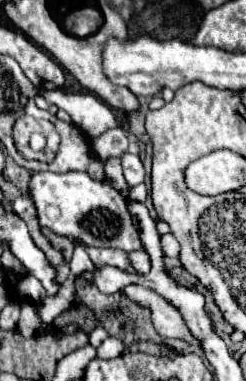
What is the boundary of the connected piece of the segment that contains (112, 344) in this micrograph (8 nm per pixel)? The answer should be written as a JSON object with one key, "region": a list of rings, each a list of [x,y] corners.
{"region":[[[108,337],[108,339],[98,347],[98,357],[100,357],[100,359],[114,359],[114,357],[118,357],[122,351],[124,351],[122,341],[120,341],[120,339],[114,339],[114,337]]]}

